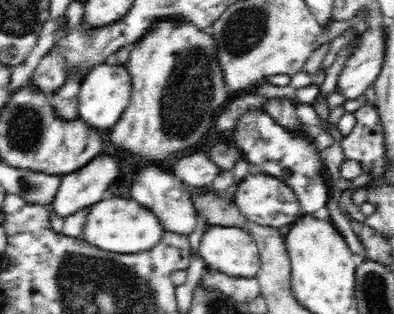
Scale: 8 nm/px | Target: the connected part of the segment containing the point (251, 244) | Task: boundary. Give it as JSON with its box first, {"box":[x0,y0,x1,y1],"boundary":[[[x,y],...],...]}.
{"box":[198,226,260,278],"boundary":[[[209,226],[202,234],[198,250],[209,270],[233,278],[257,278],[260,269],[258,246],[243,229]]]}

